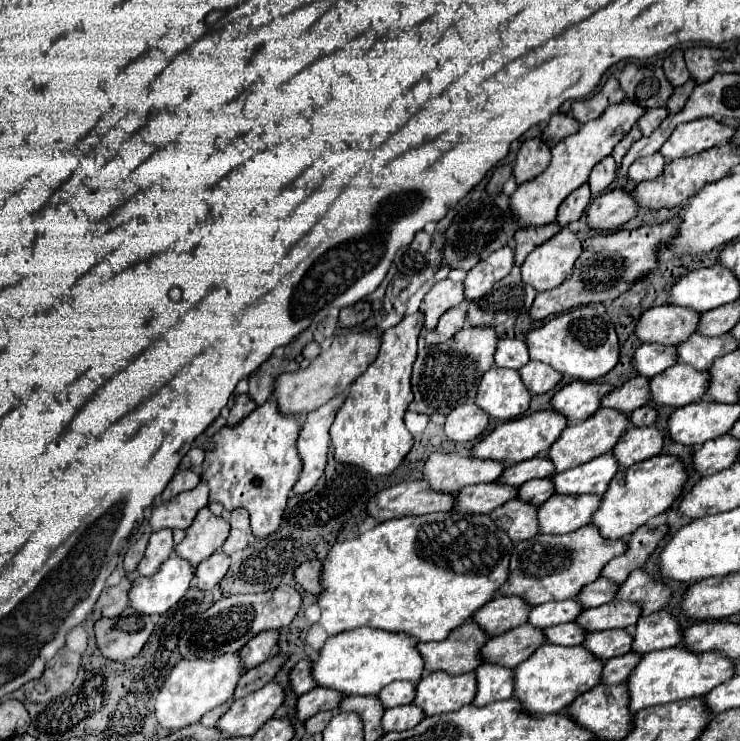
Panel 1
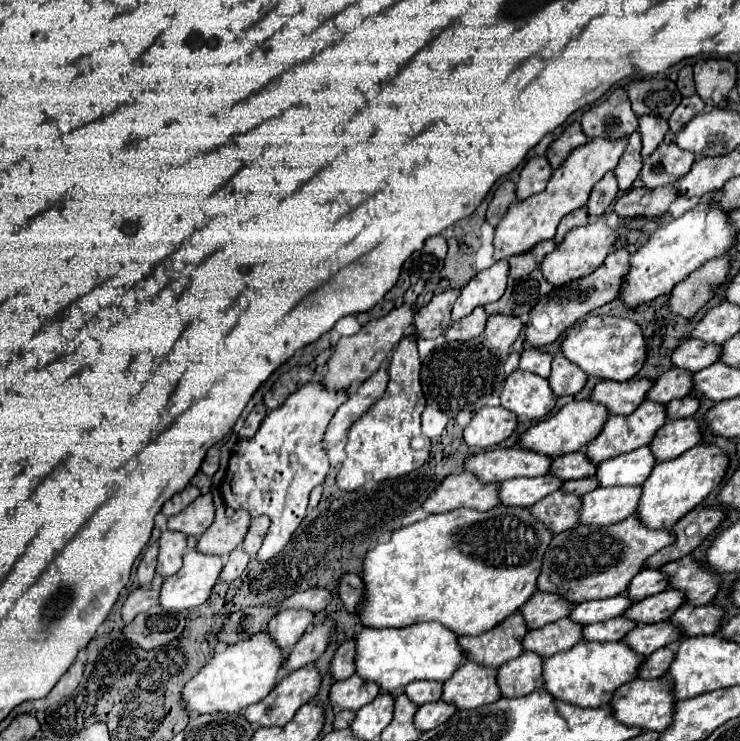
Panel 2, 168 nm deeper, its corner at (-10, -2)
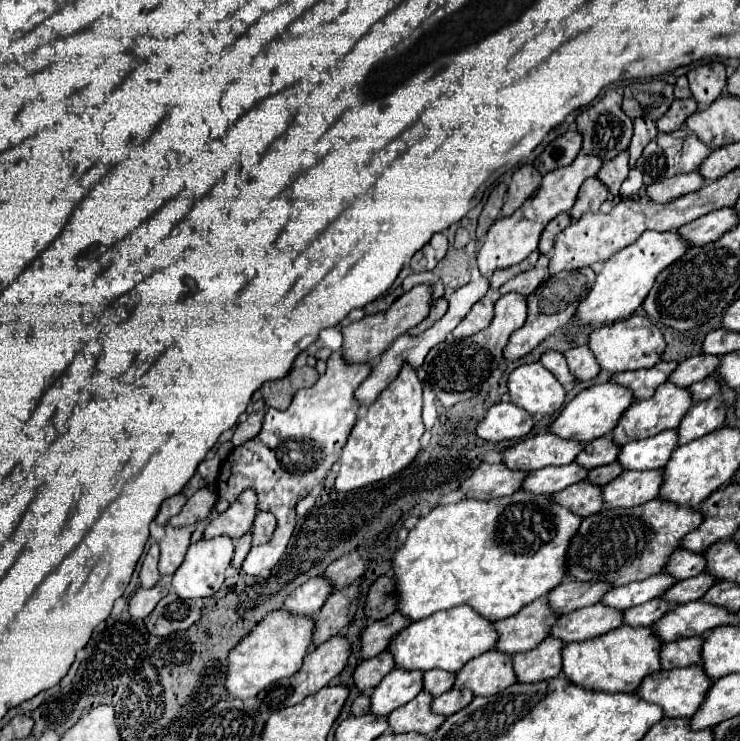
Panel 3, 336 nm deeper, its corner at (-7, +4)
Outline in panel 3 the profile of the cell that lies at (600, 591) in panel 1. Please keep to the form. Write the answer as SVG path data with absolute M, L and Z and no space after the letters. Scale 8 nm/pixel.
M677 549L667 567L665 567L665 573L673 575L675 579L689 579L689 577L695 577L699 573L705 571L705 557L701 553L693 553L689 549Z

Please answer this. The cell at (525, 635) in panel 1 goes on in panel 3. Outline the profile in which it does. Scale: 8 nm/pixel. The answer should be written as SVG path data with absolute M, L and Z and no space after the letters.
M595 603L591 607L583 607L573 613L561 615L559 621L553 625L551 637L563 639L565 643L583 641L583 639L593 639L597 635L609 633L621 625L623 625L621 609Z

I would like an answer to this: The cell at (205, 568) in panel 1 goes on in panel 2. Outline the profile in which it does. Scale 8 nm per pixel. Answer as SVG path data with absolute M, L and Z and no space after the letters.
M240 547L234 549L228 555L228 561L226 561L226 565L224 565L222 573L220 573L220 581L228 581L230 583L230 581L238 579L242 575L242 571L246 569L246 565L248 565L248 555Z

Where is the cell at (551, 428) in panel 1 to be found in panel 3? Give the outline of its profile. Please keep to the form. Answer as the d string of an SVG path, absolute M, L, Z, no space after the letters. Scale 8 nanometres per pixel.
M607 381L603 385L593 385L585 391L581 391L569 405L565 405L565 409L559 413L559 417L551 425L551 431L563 439L577 439L577 441L589 443L593 439L599 439L599 437L611 433L611 429L615 429L621 415L625 413L625 409L629 409L629 405L633 401L635 401L633 391L619 383Z

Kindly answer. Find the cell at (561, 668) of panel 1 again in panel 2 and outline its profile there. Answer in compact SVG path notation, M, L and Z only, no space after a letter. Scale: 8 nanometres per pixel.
M622 641L616 643L576 643L568 651L560 651L544 661L544 689L560 701L576 707L604 707L610 703L612 691L636 677L636 667L644 657L632 653Z

